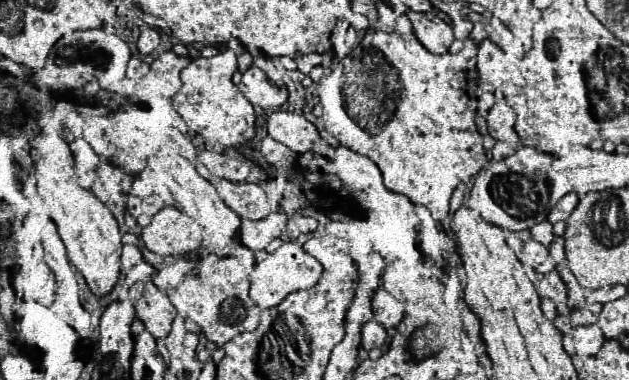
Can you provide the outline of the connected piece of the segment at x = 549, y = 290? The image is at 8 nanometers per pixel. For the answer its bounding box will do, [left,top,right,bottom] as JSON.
[536,270,564,302]

